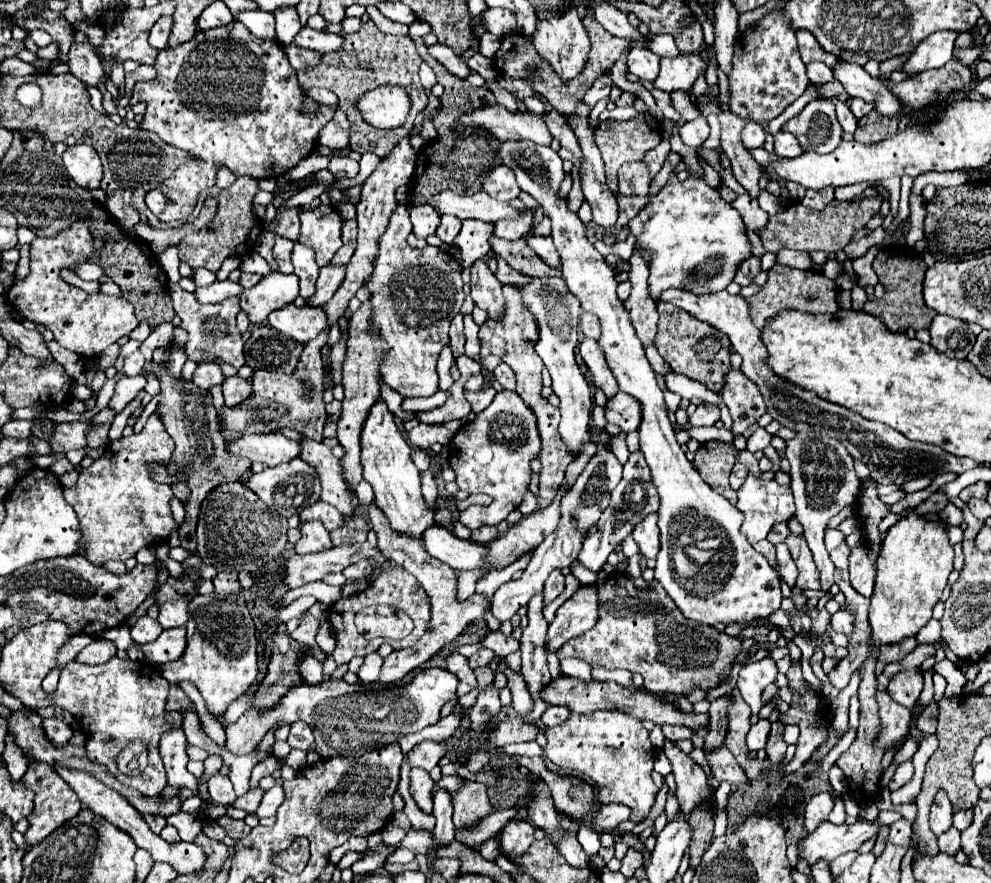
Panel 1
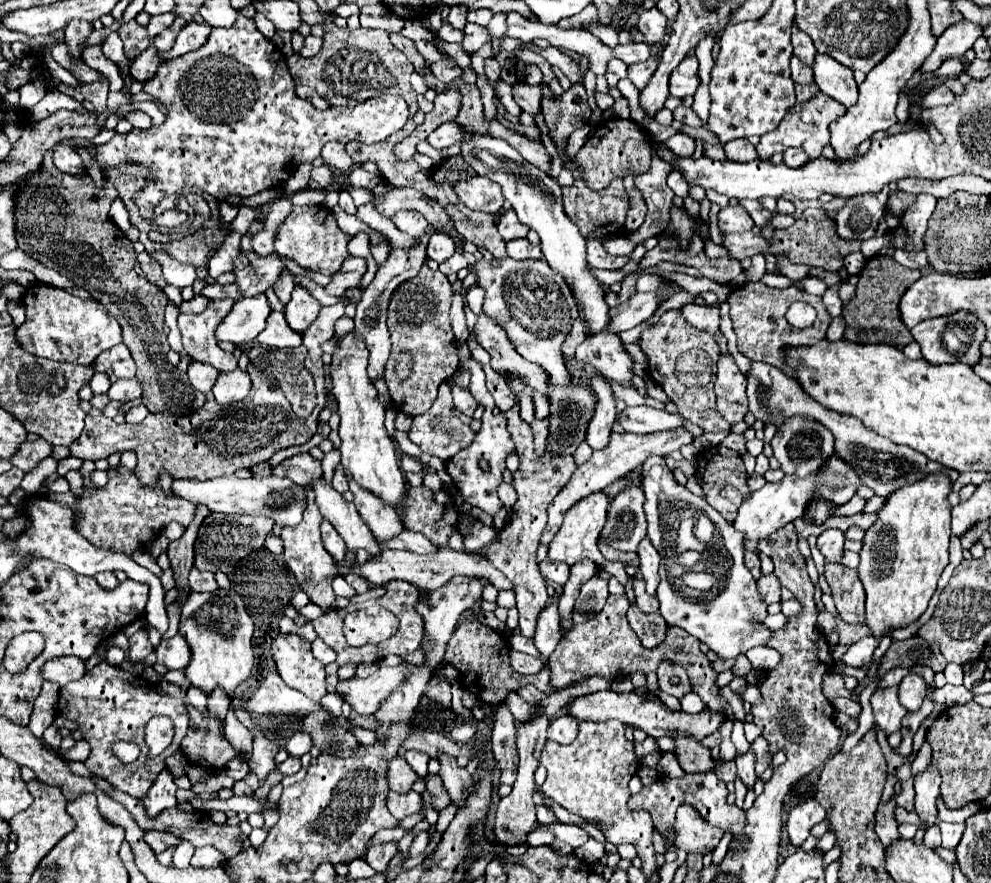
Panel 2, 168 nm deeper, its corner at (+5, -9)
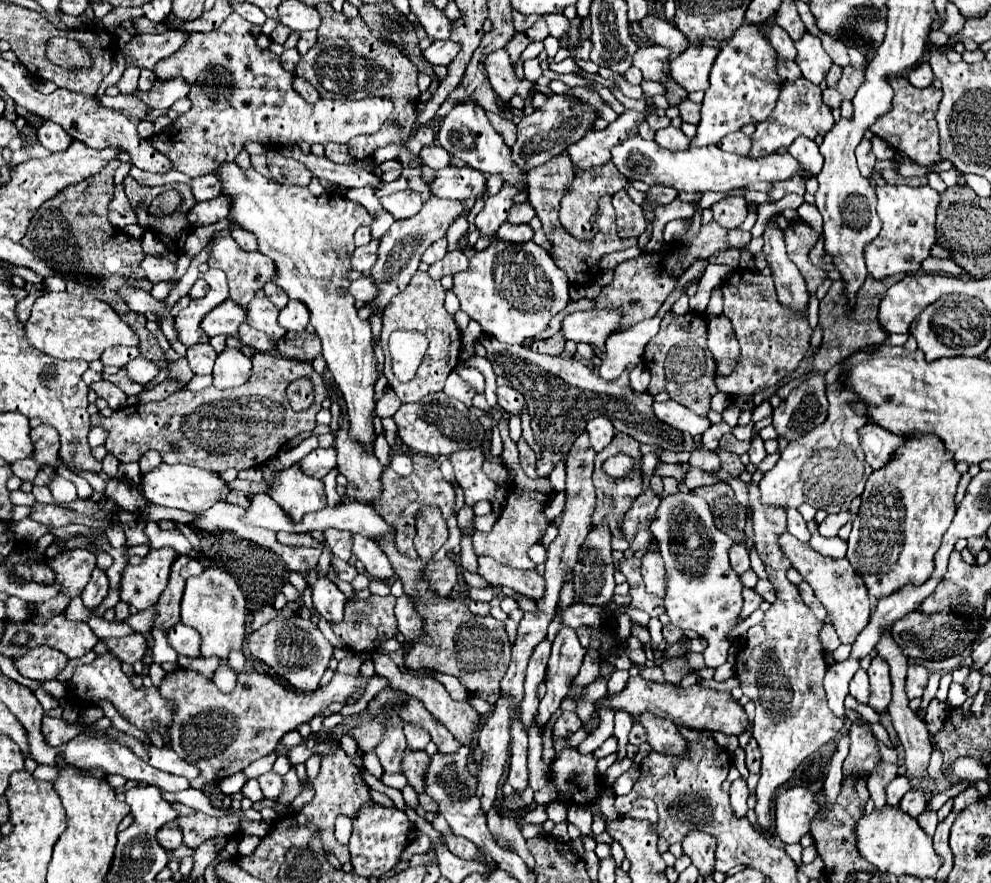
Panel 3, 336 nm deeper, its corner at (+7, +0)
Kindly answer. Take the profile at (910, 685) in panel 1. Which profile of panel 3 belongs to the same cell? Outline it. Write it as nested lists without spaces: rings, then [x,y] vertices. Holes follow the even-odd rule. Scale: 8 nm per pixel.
[[[909,666],[907,680],[905,680],[905,692],[907,692],[909,700],[923,696],[923,690],[927,686],[927,678],[929,678],[929,672],[923,666]]]

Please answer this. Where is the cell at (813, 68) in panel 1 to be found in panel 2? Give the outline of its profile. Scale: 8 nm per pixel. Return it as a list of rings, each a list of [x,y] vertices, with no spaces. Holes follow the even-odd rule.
[[[791,55],[791,77],[799,85],[813,83],[813,71],[811,71],[811,67],[805,65],[803,61],[799,61],[795,55]]]

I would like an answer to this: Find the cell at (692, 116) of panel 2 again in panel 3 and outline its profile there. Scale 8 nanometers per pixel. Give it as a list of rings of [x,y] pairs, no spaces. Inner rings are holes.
[[[683,100],[679,104],[679,112],[681,112],[681,120],[683,122],[697,124],[699,122],[699,110],[701,110],[701,104],[695,104],[691,100]]]

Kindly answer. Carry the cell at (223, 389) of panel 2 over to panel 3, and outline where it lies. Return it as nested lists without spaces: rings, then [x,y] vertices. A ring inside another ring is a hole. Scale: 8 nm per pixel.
[[[225,348],[213,368],[213,386],[219,390],[235,388],[251,378],[251,360],[235,348]]]

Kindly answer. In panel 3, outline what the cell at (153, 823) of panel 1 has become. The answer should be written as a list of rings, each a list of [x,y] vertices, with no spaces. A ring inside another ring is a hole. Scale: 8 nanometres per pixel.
[[[167,822],[167,824],[163,824],[159,828],[159,844],[163,848],[169,848],[169,850],[175,850],[175,848],[179,848],[183,844],[181,830],[179,830],[179,826],[175,822]]]

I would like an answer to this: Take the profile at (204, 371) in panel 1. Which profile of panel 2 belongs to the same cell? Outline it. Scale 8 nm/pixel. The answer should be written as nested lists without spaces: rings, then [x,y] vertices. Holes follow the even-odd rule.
[[[193,361],[193,363],[189,365],[187,375],[189,375],[191,385],[193,385],[197,391],[201,391],[201,393],[209,393],[211,387],[213,387],[213,383],[217,381],[219,371],[217,371],[215,367],[209,367],[207,363]]]

